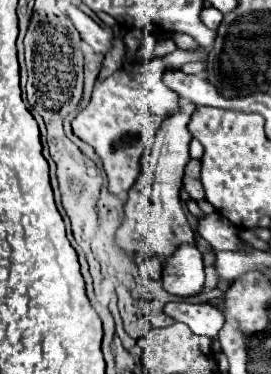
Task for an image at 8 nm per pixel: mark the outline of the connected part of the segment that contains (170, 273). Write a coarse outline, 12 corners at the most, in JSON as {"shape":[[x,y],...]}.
{"shape":[[189,242],[163,258],[163,288],[175,296],[203,290],[201,252]]}

